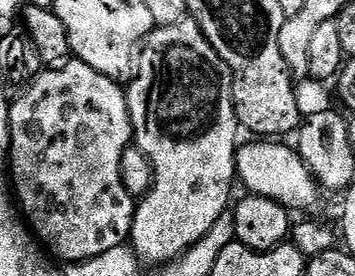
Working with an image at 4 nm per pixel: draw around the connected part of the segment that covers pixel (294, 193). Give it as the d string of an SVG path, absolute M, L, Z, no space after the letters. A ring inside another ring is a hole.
M251 141L235 153L235 173L240 184L244 183L252 195L276 199L282 207L311 207L321 196L321 188L311 176L311 170L294 146L286 147L283 141Z

